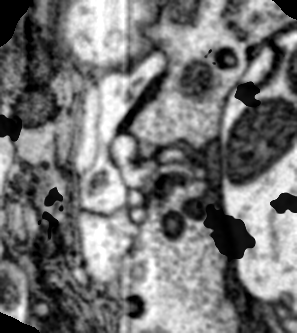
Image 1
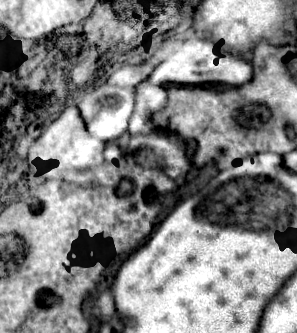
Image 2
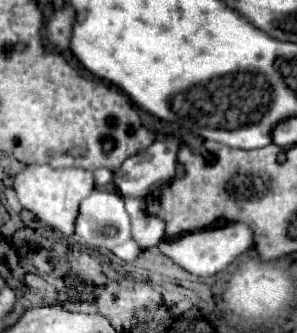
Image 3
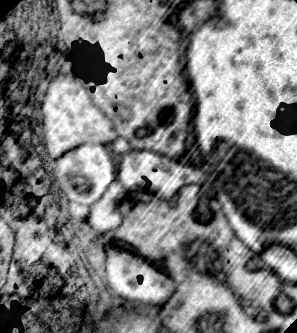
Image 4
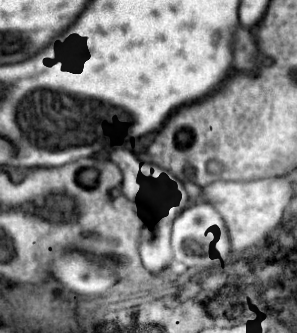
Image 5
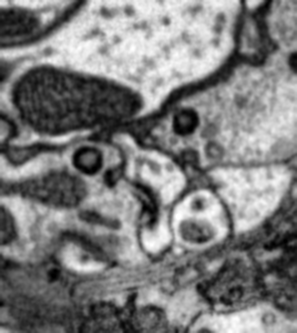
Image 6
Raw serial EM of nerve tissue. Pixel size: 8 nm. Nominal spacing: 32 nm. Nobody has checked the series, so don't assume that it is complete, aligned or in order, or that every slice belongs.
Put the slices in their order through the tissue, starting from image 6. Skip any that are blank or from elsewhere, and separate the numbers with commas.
6, 5, 4, 3, 2, 1

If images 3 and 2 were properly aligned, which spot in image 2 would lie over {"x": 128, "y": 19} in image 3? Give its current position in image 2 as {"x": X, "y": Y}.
{"x": 169, "y": 304}

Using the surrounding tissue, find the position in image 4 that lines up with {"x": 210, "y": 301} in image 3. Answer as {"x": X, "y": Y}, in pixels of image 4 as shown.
{"x": 97, "y": 309}

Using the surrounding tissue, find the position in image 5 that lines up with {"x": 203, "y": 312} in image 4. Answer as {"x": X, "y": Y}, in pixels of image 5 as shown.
{"x": 15, "y": 244}

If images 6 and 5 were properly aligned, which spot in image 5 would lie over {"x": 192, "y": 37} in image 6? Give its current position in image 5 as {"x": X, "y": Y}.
{"x": 189, "y": 53}

